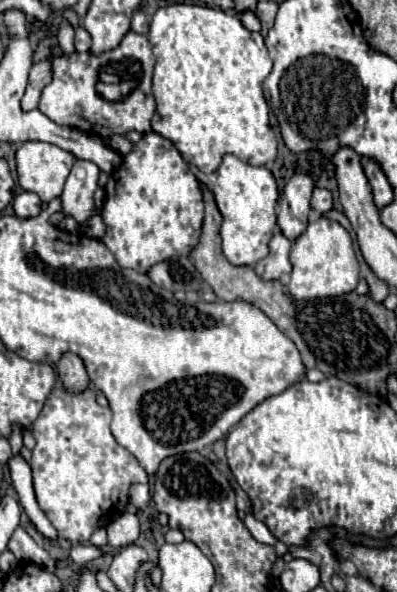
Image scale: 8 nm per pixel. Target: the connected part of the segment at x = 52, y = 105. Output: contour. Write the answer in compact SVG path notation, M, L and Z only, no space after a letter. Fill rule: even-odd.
M127 32L117 48L103 52L101 56L95 56L91 52L77 52L77 50L71 54L65 54L53 36L43 36L33 52L33 62L41 62L47 58L51 60L53 78L41 92L39 110L45 116L49 116L55 124L71 126L81 132L95 134L99 138L111 138L115 134L127 136L131 130L137 130L141 134L151 130L149 122L151 122L151 116L155 114L155 100L151 96L151 76L153 76L155 56L151 52L151 44L147 36L137 32ZM113 60L115 64L119 64L121 84L131 86L131 92L117 102L105 100L95 90L101 68L111 64Z

